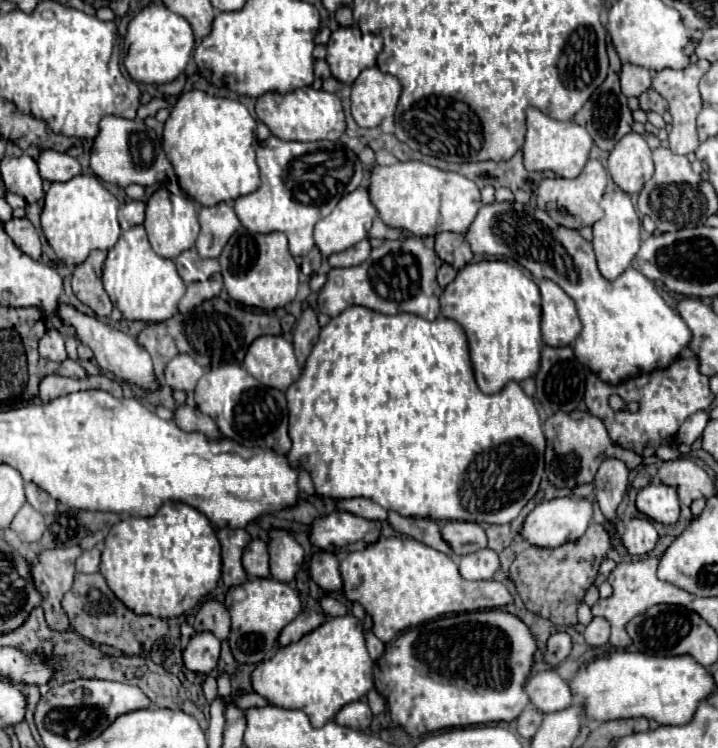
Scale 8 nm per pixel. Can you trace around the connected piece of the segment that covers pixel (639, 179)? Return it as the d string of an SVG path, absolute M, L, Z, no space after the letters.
M630 132L614 146L614 150L608 156L606 168L612 180L624 192L640 192L644 182L648 182L654 174L652 150L640 134Z

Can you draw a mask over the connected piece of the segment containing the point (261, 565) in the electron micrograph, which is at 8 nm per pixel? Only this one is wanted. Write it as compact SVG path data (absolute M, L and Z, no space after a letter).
M252 540L244 550L244 570L250 578L266 578L268 576L268 550L266 542Z

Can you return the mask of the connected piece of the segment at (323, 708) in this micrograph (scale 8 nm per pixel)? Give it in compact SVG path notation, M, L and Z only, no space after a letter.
M352 616L328 618L320 628L292 646L280 646L252 672L252 688L280 708L302 710L314 728L324 726L348 702L356 702L374 686L372 658L368 656L360 622Z

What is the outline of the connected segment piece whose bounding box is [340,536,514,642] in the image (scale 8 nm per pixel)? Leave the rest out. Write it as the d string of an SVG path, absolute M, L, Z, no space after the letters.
M408 536L406 538L380 538L378 542L366 546L364 550L350 552L340 562L340 574L344 582L344 588L342 588L344 598L350 602L358 602L366 610L366 614L372 618L372 632L382 642L390 642L402 630L434 620L438 616L492 610L492 608L500 608L500 606L514 602L514 596L508 592L508 588L502 582L496 582L496 580L468 582L458 574L458 564L452 556L442 554L434 548L428 548L422 542L416 542L414 538L408 538Z

